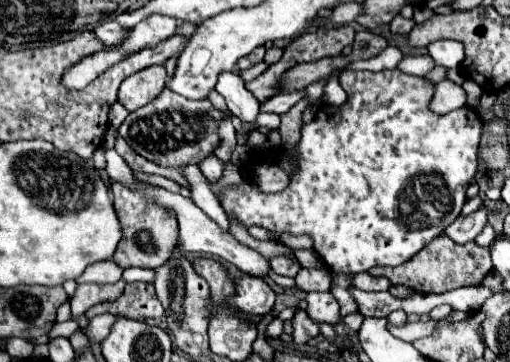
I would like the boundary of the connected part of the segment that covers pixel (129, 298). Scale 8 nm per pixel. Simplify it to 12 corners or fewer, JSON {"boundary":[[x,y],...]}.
{"boundary":[[128,284],[114,302],[100,302],[86,312],[126,318],[160,318],[164,308],[154,286]]}

